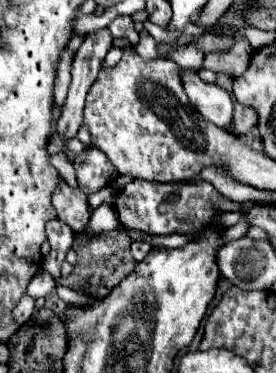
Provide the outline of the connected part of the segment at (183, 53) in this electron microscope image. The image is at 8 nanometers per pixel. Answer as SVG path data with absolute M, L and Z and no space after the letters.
M180 46L180 48L176 48L174 52L170 52L168 58L172 58L178 66L200 70L200 68L202 68L202 58L204 58L204 54L202 54L200 50L196 50L194 46Z

